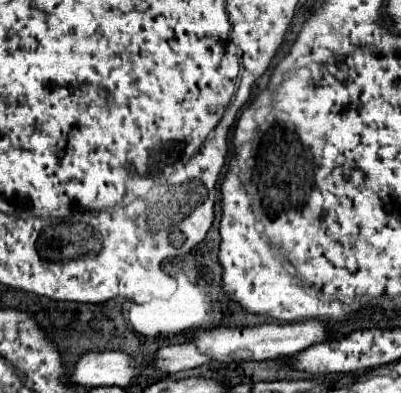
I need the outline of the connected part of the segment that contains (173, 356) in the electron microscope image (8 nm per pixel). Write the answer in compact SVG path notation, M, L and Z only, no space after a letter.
M178 343L178 345L160 347L154 353L152 365L158 371L164 371L164 373L178 373L182 369L198 367L198 365L202 365L206 361L208 361L208 357L198 353L198 349L192 343Z

